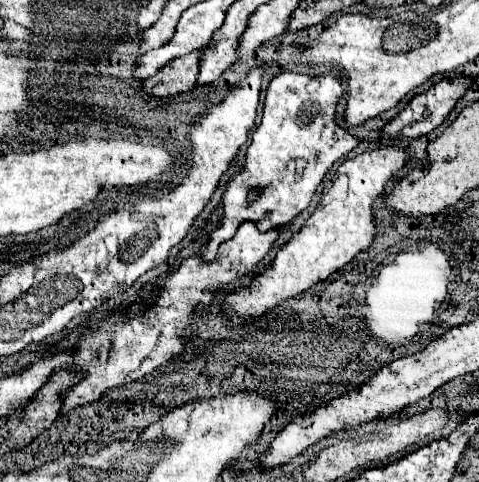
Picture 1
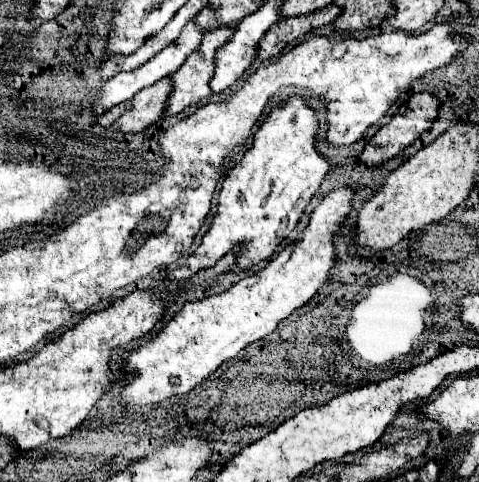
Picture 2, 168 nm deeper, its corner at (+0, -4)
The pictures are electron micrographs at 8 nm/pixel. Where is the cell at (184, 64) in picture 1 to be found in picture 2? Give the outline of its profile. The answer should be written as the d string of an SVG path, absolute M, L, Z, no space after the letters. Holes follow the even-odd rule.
M172 77L160 79L152 87L136 93L132 99L112 107L98 117L98 123L124 133L138 133L164 115L166 99L172 91Z

